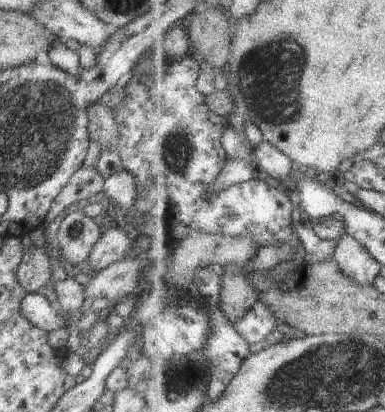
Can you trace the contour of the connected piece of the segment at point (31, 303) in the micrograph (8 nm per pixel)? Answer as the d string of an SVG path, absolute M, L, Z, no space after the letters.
M26 293L21 301L20 311L32 325L43 329L45 332L53 332L58 328L70 329L41 293Z

